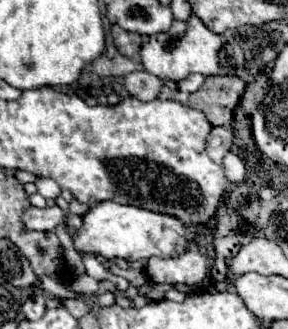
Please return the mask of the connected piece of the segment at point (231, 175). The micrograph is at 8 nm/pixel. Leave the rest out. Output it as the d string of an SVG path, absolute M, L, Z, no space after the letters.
M228 152L224 156L224 162L222 162L222 168L224 168L224 174L230 182L240 182L246 178L246 166L244 166L244 160L232 152Z

